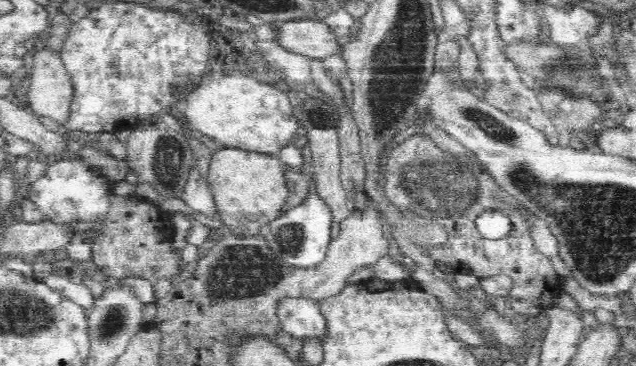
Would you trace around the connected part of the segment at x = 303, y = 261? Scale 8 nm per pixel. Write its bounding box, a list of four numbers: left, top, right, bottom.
[265,177,333,268]

